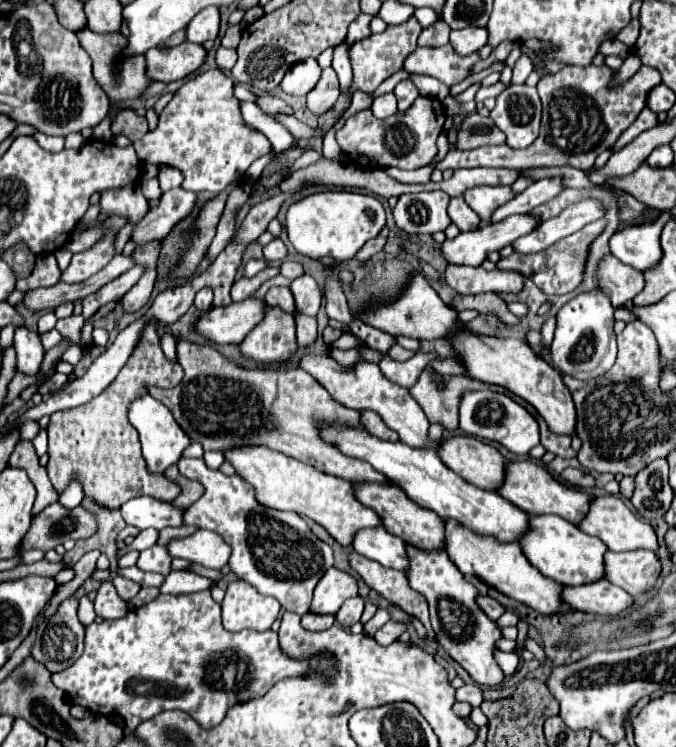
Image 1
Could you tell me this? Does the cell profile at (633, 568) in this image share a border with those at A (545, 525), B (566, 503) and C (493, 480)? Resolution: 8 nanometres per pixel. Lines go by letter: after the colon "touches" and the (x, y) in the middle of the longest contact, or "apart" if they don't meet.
A: touches (603, 564)
B: apart
C: apart

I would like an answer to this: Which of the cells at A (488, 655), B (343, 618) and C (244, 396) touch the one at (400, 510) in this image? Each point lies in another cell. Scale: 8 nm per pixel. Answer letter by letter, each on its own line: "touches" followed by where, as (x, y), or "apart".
A: touches (425, 549)
B: apart
C: touches (372, 482)

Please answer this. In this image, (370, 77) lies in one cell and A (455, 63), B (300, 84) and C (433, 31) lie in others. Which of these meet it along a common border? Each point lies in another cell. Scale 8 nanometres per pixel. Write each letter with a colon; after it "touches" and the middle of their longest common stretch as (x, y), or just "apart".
A: touches (407, 55)
B: apart
C: touches (418, 36)

